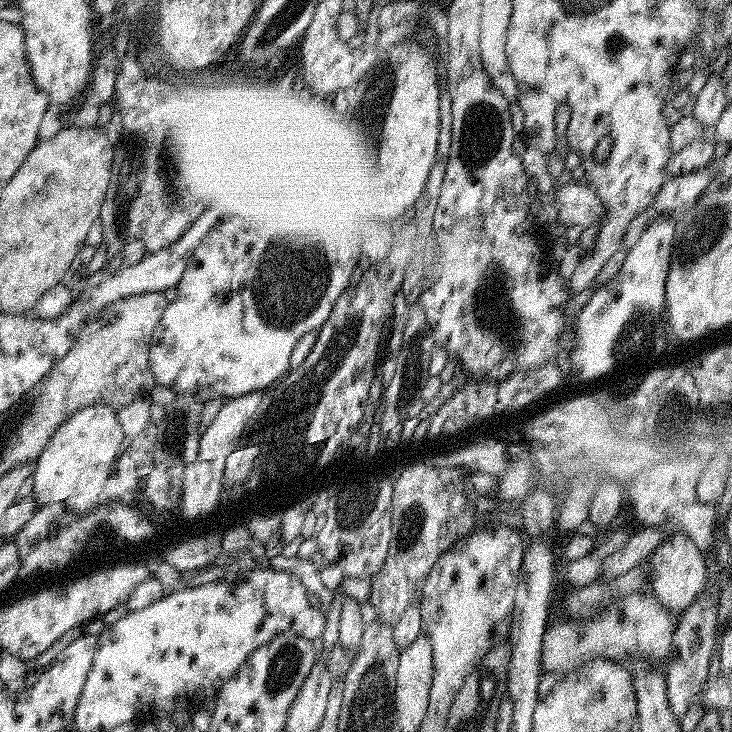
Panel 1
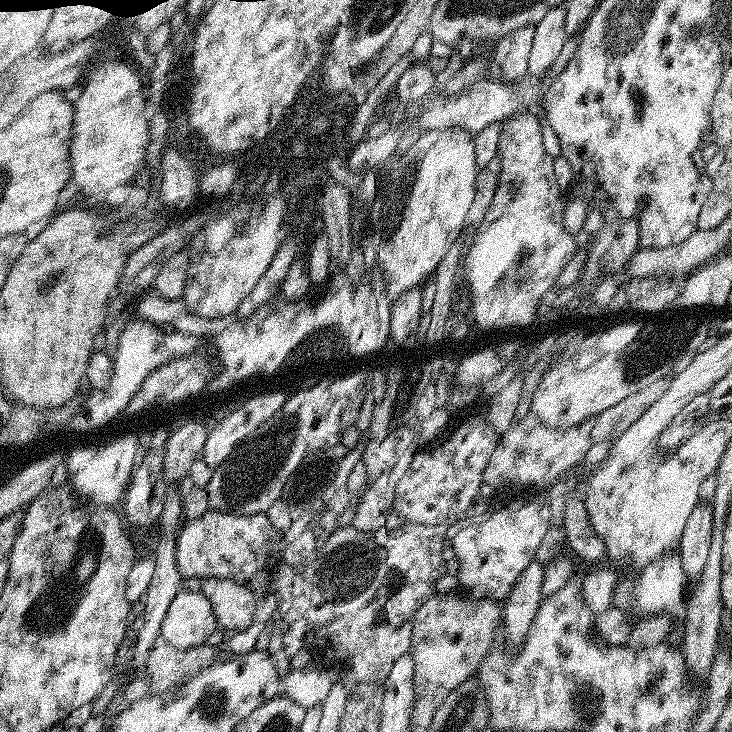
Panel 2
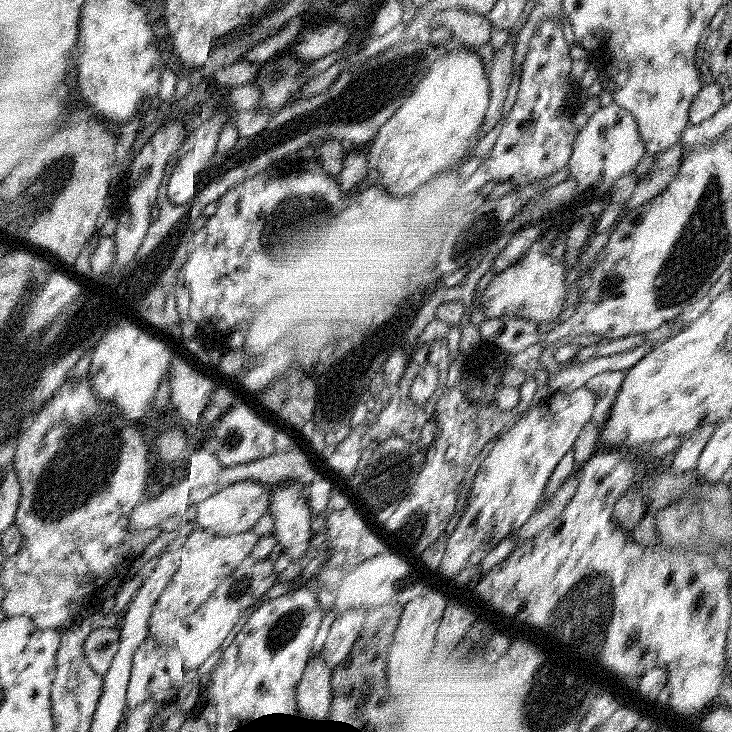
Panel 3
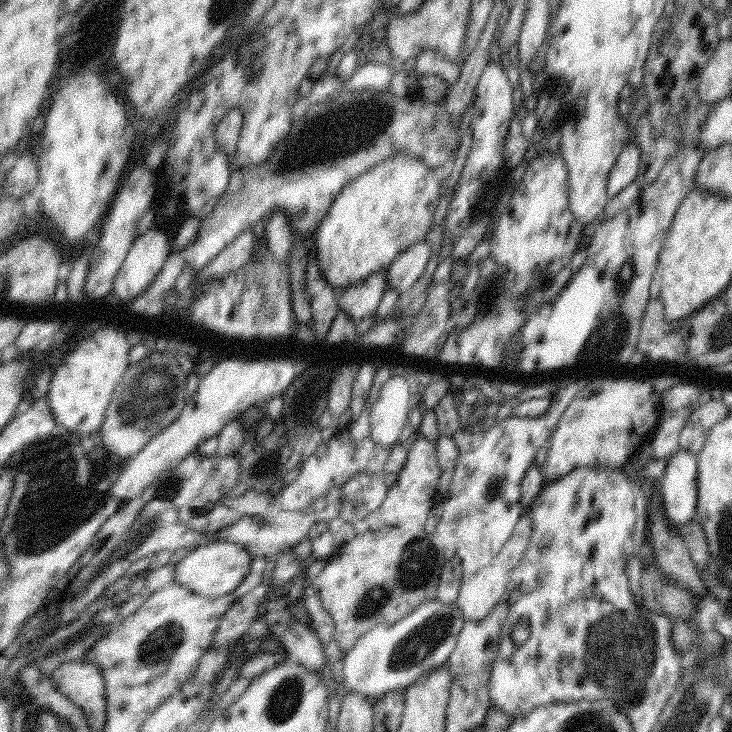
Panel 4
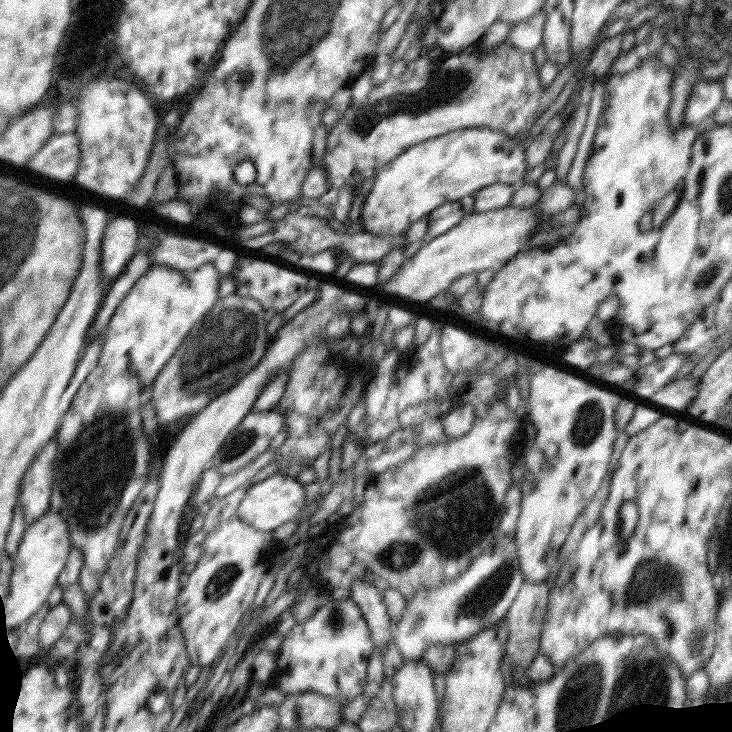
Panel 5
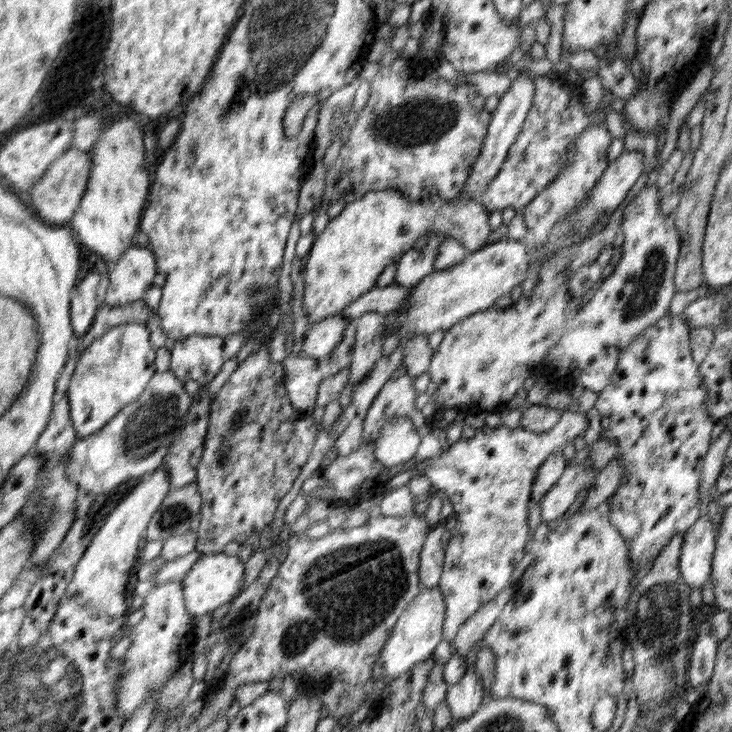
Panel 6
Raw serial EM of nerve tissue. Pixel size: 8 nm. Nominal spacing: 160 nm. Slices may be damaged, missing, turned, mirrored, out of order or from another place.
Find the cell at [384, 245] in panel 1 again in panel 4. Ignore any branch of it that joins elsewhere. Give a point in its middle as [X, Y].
[406, 270]

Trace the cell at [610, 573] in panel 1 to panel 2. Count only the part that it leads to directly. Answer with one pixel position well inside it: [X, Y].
[666, 587]

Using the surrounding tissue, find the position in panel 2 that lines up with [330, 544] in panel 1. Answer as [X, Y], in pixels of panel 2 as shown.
[321, 610]

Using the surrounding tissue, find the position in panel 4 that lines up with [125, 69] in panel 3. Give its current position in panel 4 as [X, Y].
[86, 127]

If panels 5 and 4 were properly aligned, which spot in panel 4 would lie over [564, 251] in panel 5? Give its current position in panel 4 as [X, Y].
[478, 328]

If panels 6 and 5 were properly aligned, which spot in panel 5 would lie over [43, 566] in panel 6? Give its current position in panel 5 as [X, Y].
[105, 529]

